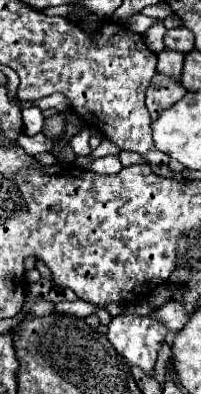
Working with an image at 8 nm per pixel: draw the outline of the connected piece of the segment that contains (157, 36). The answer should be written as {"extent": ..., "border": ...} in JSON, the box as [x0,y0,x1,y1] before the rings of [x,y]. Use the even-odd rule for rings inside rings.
{"extent":[145,20,165,54],"border":[[[157,20],[157,24],[155,26],[151,26],[147,32],[145,32],[145,42],[149,44],[149,48],[155,52],[155,54],[159,54],[161,50],[165,50],[165,44],[163,44],[163,34],[165,34],[165,26],[163,26],[163,22],[161,20]]]}

